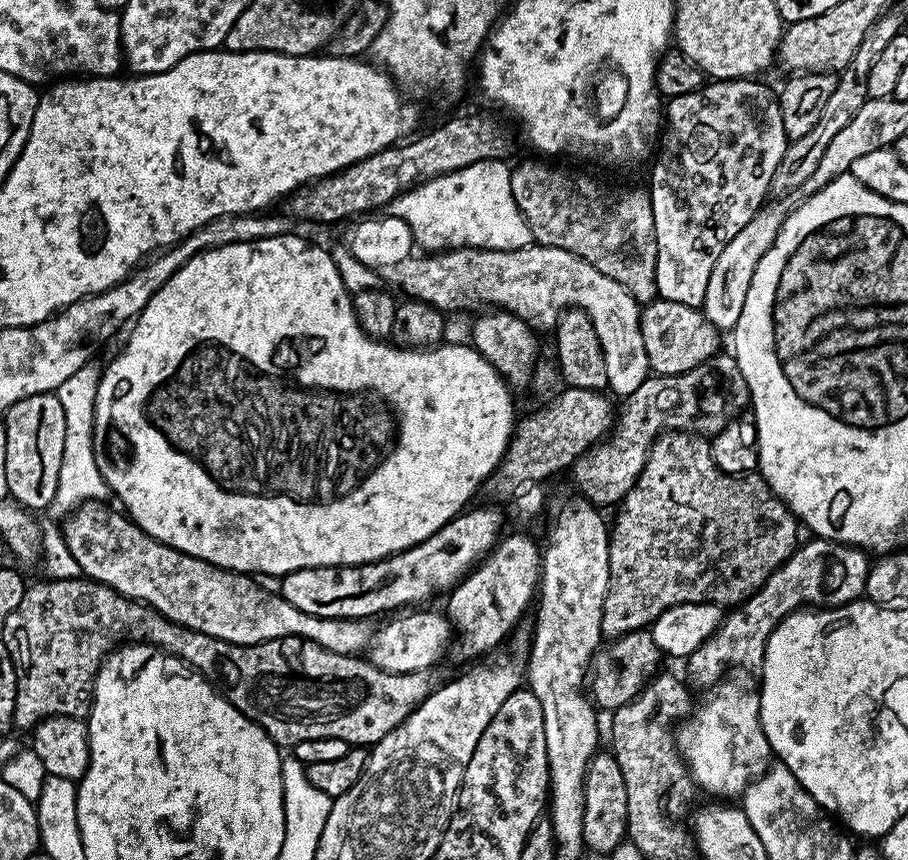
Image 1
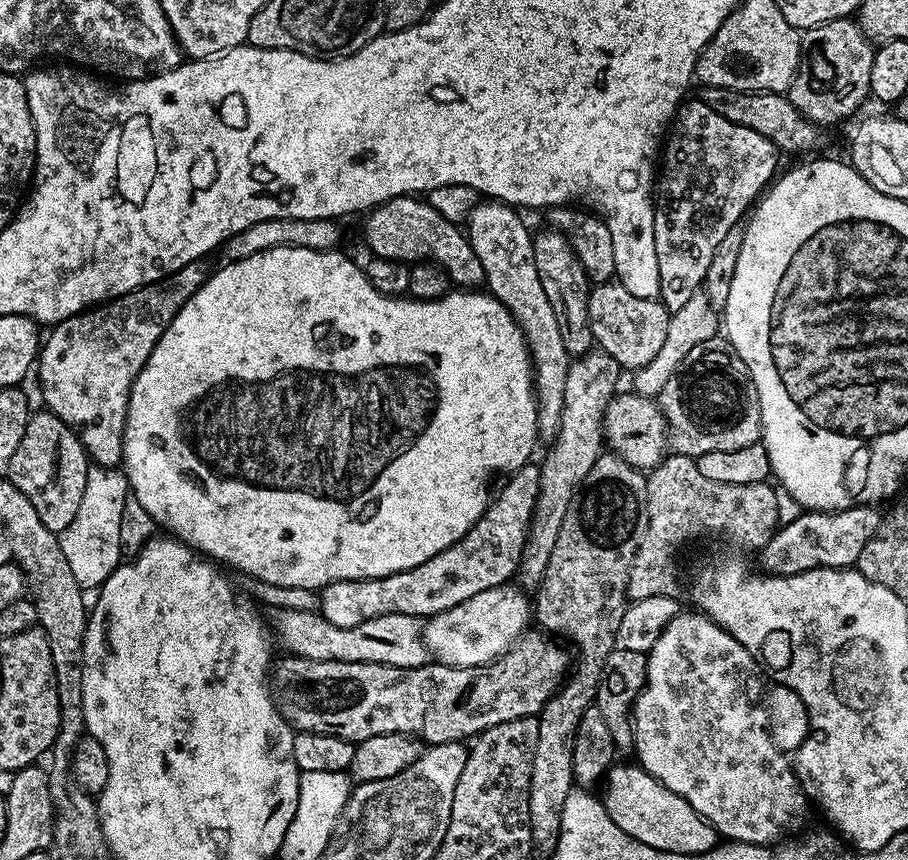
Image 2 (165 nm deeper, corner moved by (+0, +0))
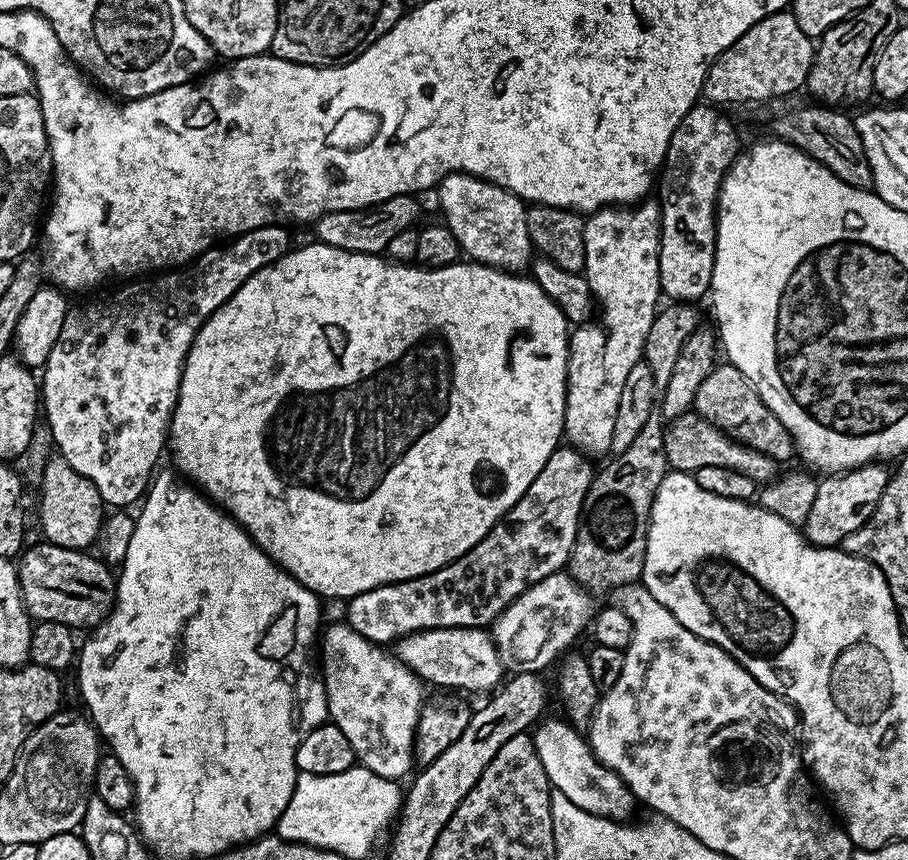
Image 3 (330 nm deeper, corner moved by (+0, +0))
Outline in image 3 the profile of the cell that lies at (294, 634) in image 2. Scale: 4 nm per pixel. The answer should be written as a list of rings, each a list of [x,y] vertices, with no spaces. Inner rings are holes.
[[[484,628],[422,630],[395,641],[395,648],[395,659],[399,663],[420,677],[425,685],[437,684],[435,687],[440,690],[461,690],[466,694],[488,691],[491,693],[499,689],[506,676],[491,631]]]

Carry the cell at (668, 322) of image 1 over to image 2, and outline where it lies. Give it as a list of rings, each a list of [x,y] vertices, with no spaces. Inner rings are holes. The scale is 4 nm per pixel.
[[[600,282],[589,291],[588,317],[595,347],[614,358],[621,369],[635,372],[646,366],[666,342],[669,311],[660,300],[634,298],[619,282]]]

